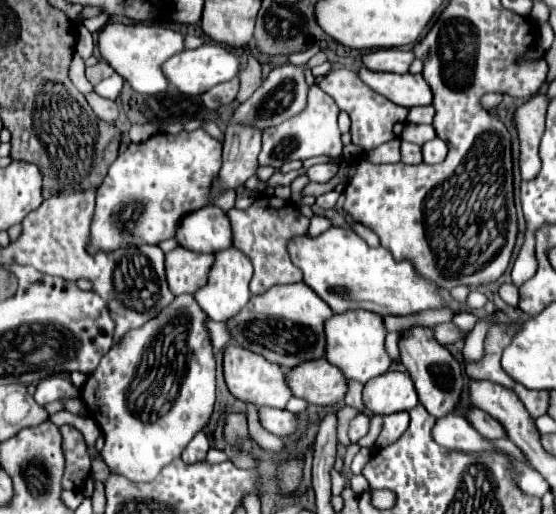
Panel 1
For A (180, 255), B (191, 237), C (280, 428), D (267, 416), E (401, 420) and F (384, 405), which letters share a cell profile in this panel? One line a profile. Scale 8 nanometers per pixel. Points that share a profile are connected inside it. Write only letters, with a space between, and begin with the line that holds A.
A
B
C D
E
F

